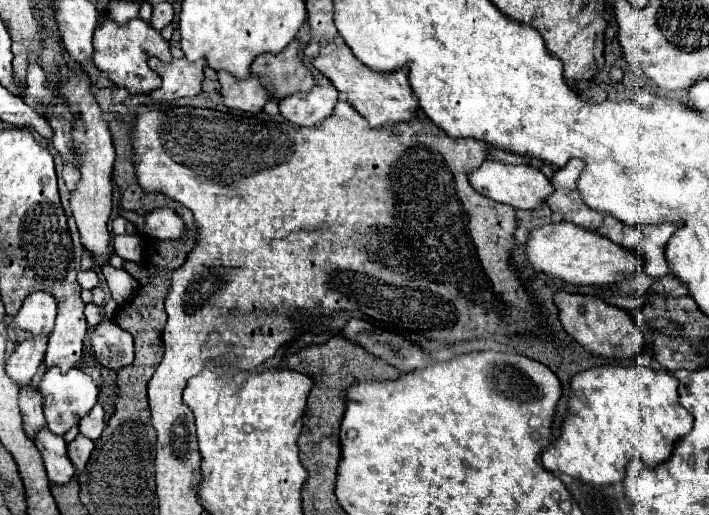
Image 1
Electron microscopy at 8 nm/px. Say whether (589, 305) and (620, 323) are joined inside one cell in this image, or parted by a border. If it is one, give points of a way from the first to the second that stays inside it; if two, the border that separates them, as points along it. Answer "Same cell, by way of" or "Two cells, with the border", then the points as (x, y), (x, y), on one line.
Same cell, by way of (605, 313)

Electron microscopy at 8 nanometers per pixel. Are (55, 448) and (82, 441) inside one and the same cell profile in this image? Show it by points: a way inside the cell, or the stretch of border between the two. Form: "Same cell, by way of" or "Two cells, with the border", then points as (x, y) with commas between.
Two cells, with the border (67, 444), (67, 454), (69, 455), (69, 460), (71, 460), (73, 466), (76, 468), (77, 474)

